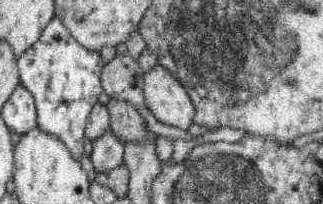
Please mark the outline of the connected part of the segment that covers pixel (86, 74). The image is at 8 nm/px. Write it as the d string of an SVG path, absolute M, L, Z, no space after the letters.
M52 17L34 42L17 58L19 81L22 81L35 100L37 126L42 131L62 139L74 159L84 154L85 126L88 116L102 92L101 72L105 65L97 50L85 48L71 35L62 19Z

